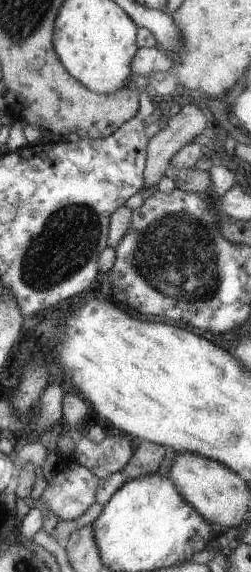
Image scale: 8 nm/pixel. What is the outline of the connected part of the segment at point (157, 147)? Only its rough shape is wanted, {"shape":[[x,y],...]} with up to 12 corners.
{"shape":[[193,103],[148,137],[145,194],[171,156],[203,132],[207,119]]}

